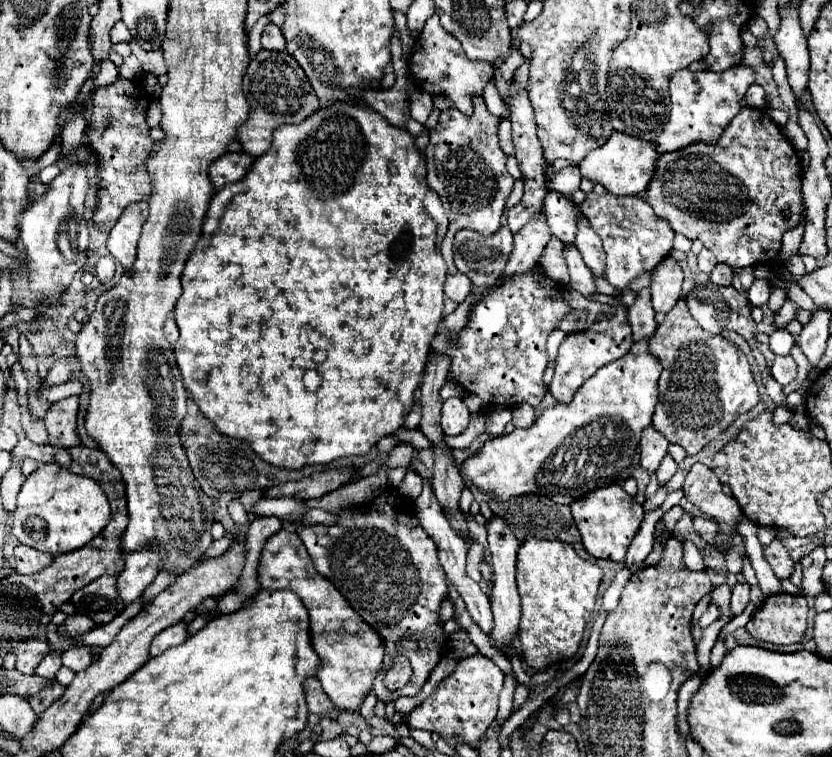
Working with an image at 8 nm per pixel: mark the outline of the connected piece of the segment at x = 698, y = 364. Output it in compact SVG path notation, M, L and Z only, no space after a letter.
M680 298L678 304L666 314L666 320L658 326L654 338L648 342L648 352L662 364L660 398L652 426L660 434L664 434L668 442L680 444L686 454L696 454L698 450L702 450L708 442L718 438L740 414L754 408L760 400L758 386L754 382L748 360L742 356L742 352L734 346L732 340L698 326L698 322L690 314L686 298Z

